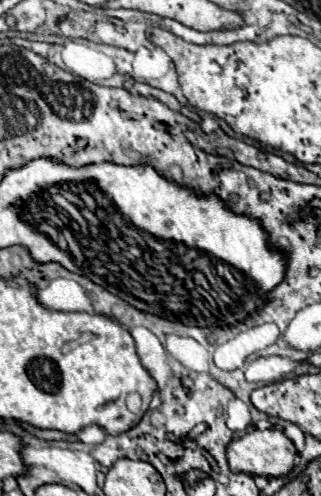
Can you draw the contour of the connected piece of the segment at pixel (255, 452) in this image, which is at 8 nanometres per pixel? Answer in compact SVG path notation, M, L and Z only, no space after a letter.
M252 430L228 444L232 472L286 476L294 466L294 444L280 430Z

